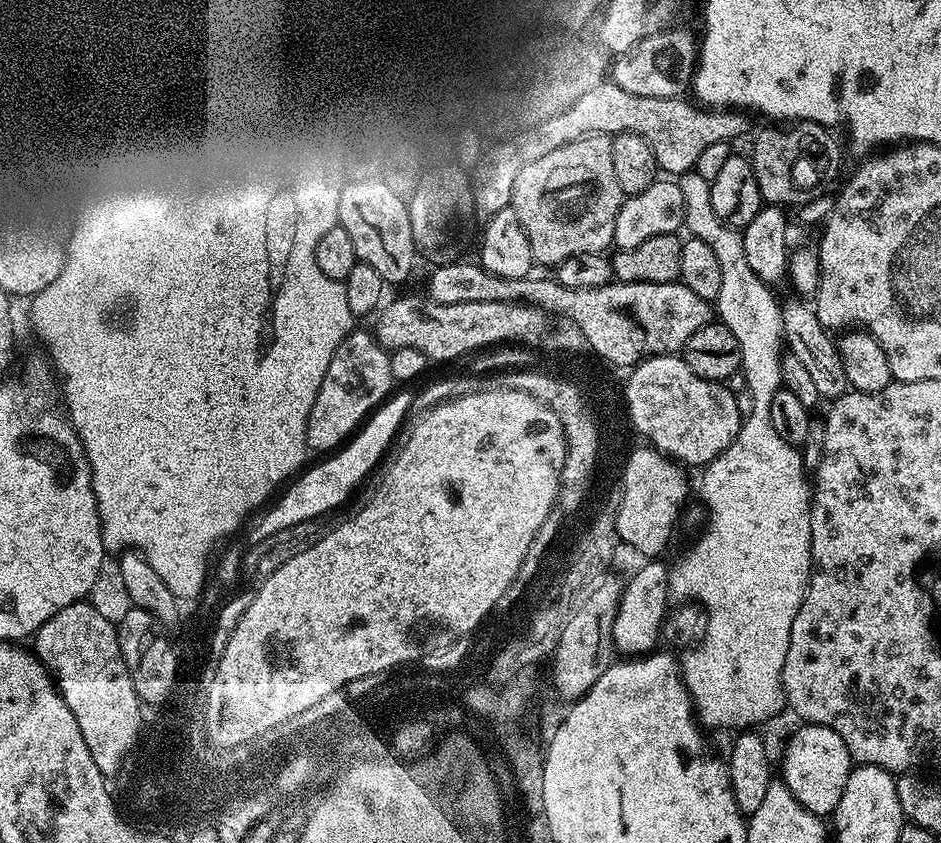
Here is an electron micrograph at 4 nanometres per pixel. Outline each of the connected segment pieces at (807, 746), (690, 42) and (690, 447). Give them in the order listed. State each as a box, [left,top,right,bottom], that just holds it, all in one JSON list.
[[778,722,854,818],[610,26,698,98],[624,354,742,466]]

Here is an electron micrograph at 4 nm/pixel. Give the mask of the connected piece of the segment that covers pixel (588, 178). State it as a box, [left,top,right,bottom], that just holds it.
[510,132,624,266]

